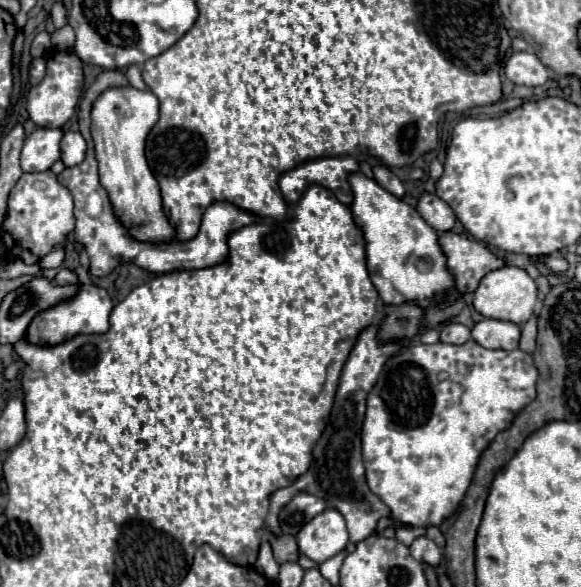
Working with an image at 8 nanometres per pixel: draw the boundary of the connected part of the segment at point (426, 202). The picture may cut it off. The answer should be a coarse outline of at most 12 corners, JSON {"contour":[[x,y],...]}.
{"contour":[[422,194],[416,210],[440,234],[456,224],[436,194]]}

